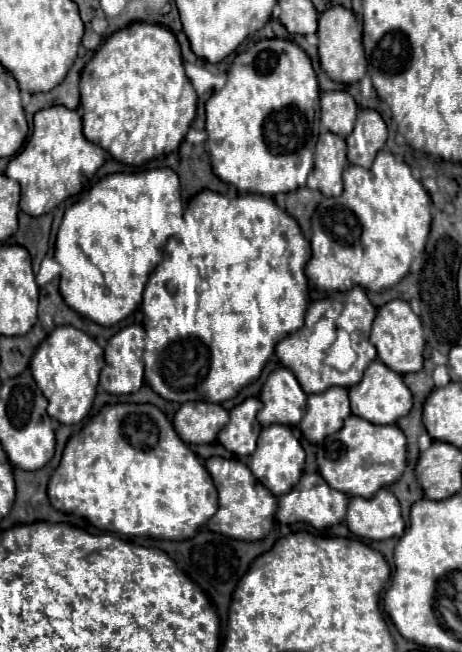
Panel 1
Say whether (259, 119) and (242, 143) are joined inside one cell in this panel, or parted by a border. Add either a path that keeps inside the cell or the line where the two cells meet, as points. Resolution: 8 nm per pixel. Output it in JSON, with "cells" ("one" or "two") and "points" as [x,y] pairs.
{"cells":"one","points":[[250,137]]}

